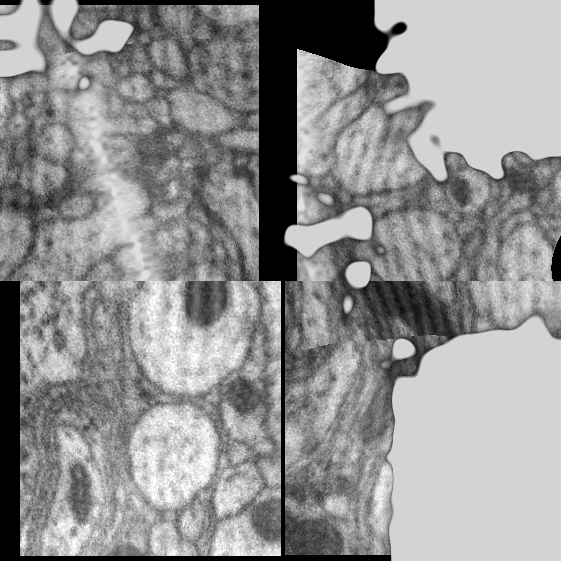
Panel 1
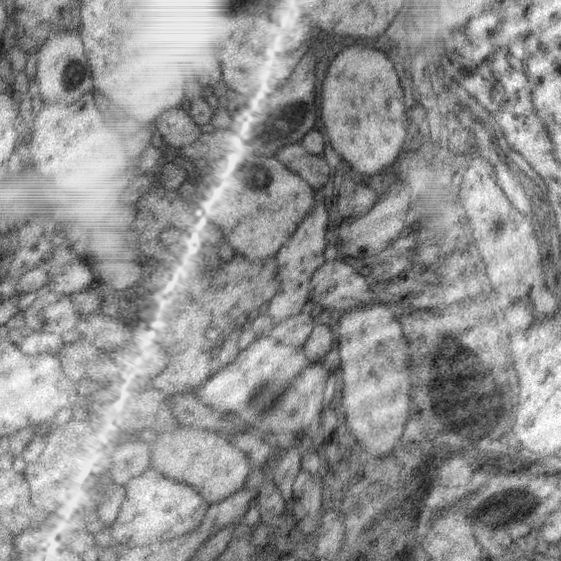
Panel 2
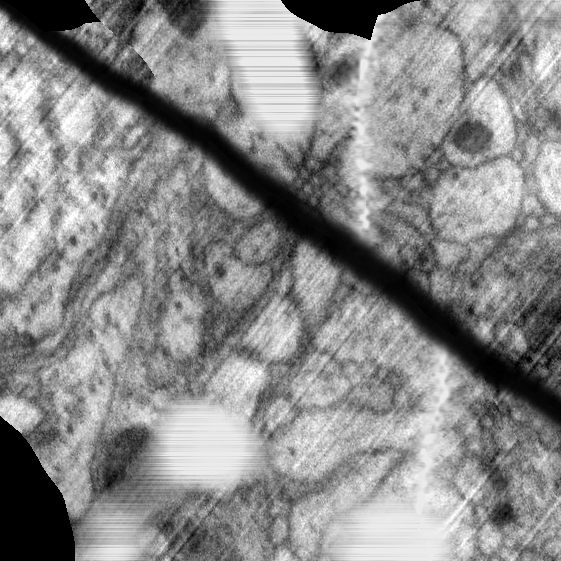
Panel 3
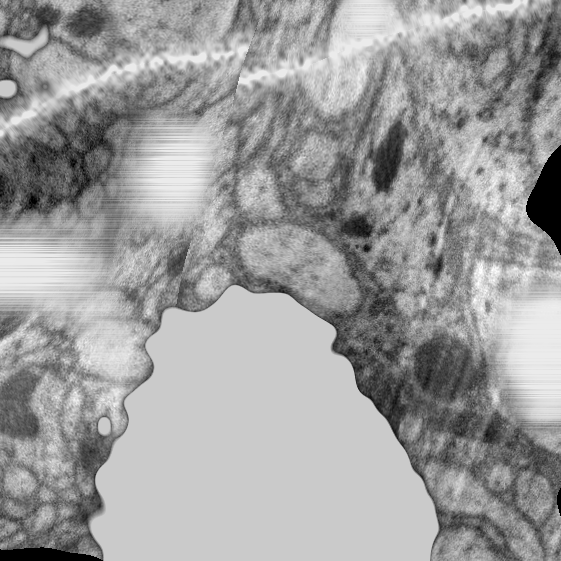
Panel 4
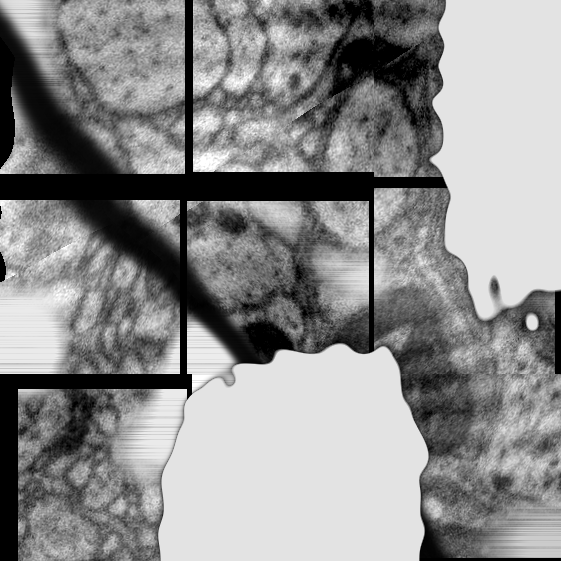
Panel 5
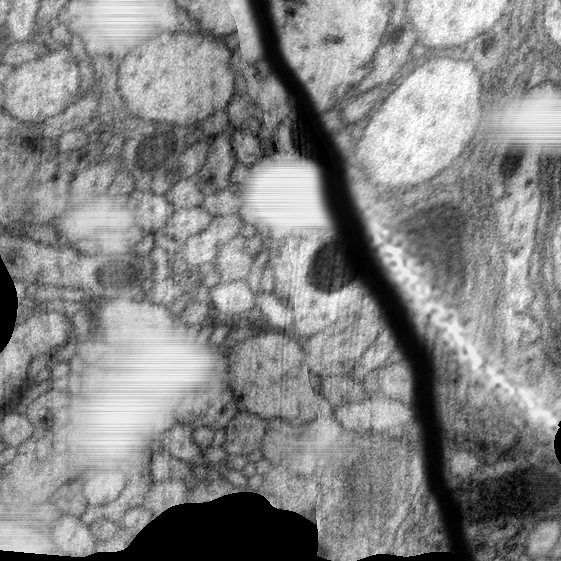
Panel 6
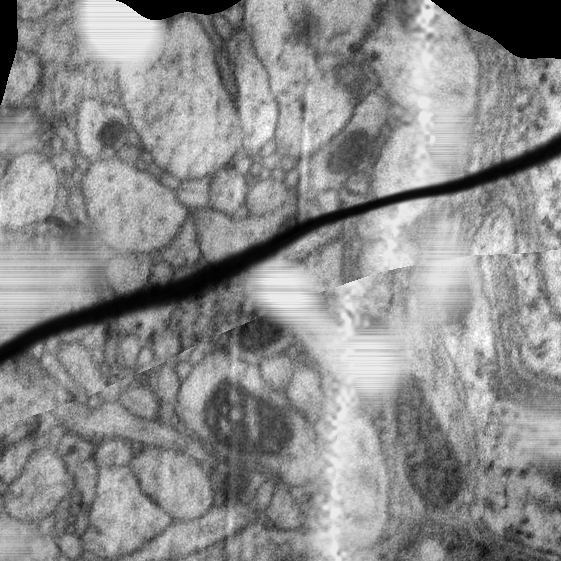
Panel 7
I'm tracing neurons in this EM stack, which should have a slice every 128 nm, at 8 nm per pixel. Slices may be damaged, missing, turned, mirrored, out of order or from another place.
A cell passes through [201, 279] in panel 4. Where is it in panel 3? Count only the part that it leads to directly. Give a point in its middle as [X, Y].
[307, 392]

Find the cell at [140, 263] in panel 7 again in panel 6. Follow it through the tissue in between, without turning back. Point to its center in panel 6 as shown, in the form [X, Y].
[91, 184]

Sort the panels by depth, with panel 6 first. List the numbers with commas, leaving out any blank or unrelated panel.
6, 1, 5, 7, 2, 3, 4

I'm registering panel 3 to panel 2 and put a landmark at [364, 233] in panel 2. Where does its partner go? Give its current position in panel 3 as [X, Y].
[245, 289]

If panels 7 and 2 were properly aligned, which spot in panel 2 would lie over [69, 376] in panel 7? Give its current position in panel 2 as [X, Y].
[51, 367]

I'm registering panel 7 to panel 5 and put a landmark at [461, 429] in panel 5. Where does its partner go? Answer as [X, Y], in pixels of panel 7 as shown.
[449, 479]

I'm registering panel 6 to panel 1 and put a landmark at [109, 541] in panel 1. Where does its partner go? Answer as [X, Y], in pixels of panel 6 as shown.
[459, 214]

